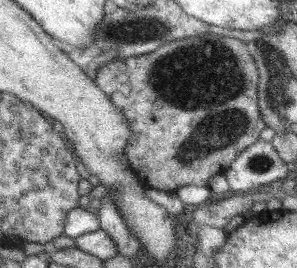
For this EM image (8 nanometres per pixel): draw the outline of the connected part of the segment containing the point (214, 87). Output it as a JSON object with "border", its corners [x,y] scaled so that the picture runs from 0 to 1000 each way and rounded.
{"border":[[[694,127],[586,149],[519,194],[370,228],[330,265],[320,310],[414,418],[448,493],[421,552],[444,634],[495,698],[566,720],[633,687],[700,698],[707,664],[758,638],[899,478],[862,373],[862,231],[801,142]]]}

